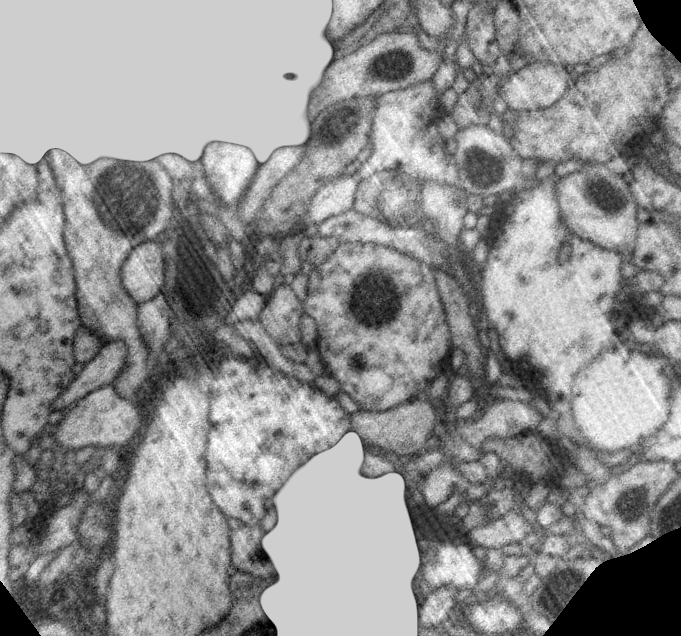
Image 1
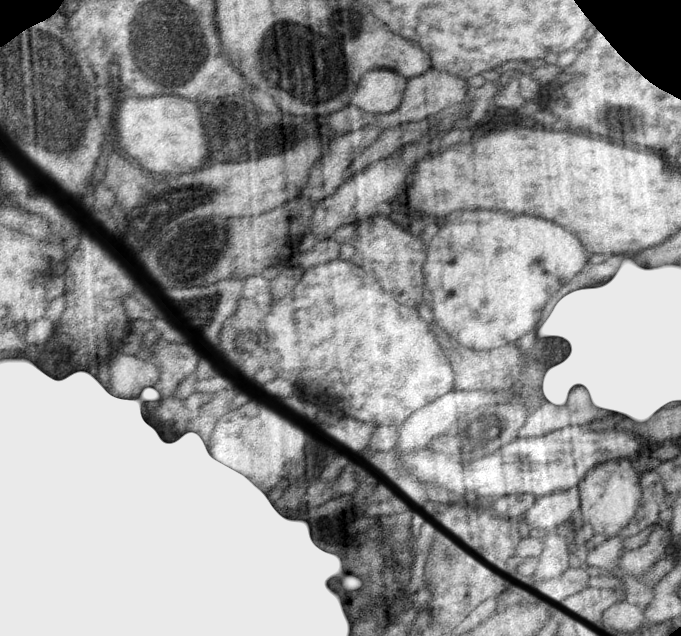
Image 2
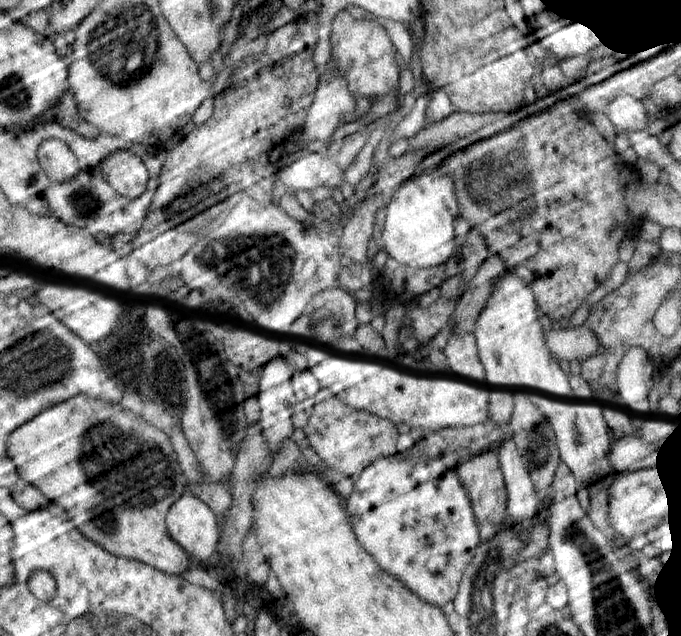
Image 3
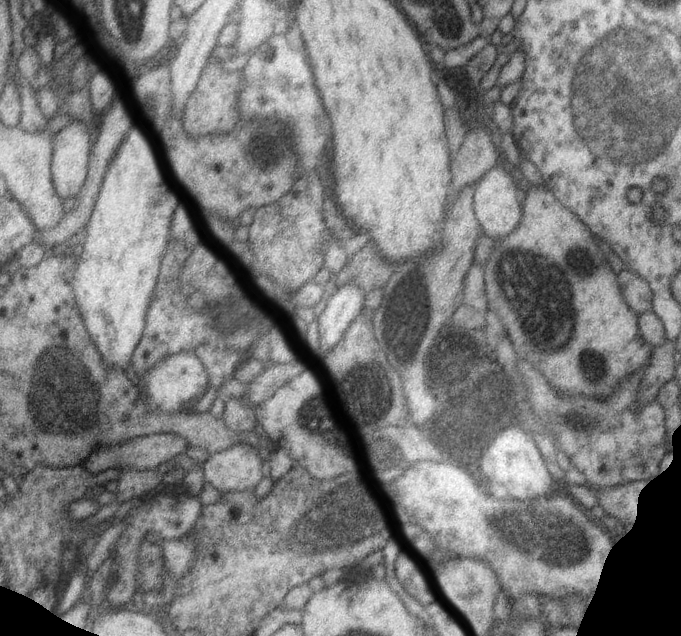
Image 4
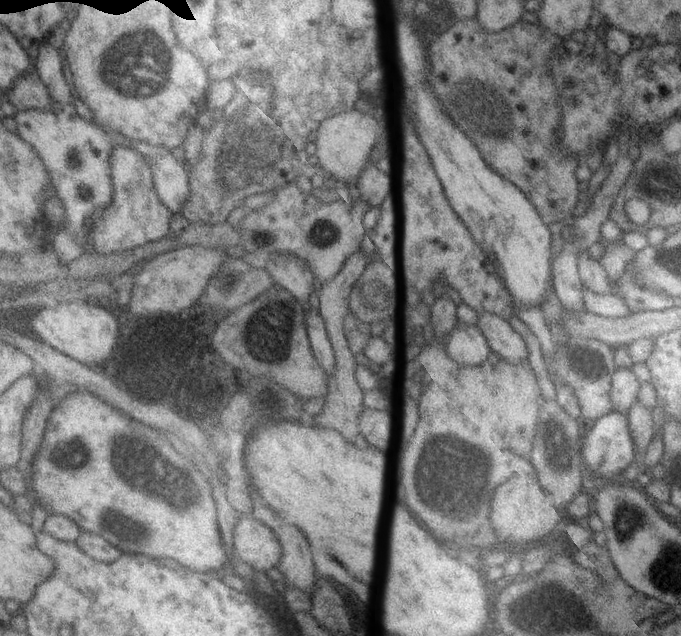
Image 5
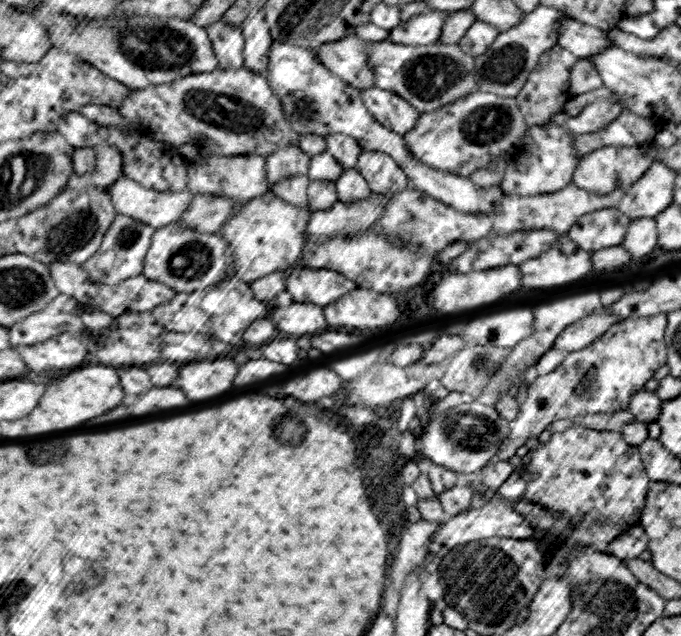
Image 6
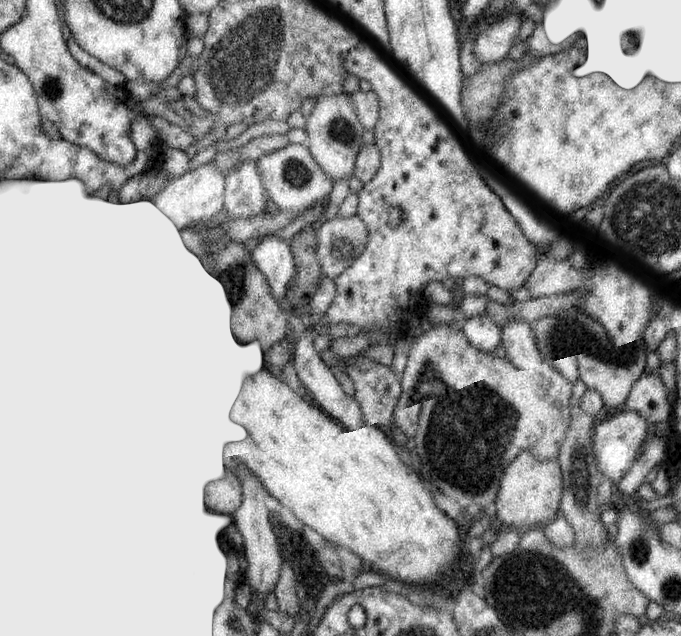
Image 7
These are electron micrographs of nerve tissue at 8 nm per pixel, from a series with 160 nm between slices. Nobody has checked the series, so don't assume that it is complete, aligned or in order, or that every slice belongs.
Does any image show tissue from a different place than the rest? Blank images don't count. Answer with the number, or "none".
6

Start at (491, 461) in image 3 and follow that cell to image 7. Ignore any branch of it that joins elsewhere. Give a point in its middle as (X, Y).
(529, 495)

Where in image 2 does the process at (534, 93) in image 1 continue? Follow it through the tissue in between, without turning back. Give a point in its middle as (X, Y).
(129, 376)

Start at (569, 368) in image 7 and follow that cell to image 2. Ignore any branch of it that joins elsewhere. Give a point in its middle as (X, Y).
(349, 435)

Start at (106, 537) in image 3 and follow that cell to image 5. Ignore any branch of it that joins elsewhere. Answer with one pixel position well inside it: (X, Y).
(115, 478)

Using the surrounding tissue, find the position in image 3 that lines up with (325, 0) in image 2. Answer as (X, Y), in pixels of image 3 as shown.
(92, 527)

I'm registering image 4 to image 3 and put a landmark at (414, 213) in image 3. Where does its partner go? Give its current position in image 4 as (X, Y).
(163, 405)

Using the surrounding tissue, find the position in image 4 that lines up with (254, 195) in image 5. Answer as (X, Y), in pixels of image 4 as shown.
(345, 484)

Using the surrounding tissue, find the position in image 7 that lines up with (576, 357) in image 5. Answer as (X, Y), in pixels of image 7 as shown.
(583, 345)

